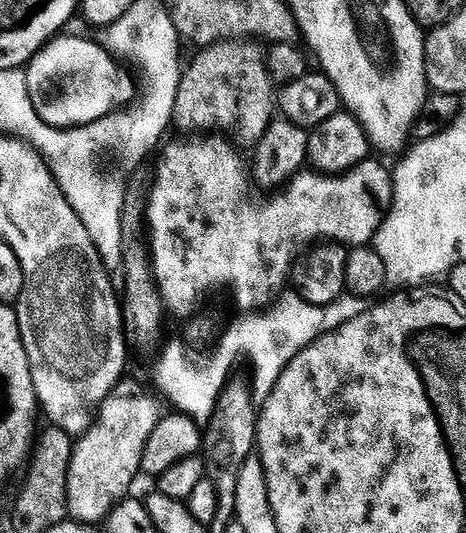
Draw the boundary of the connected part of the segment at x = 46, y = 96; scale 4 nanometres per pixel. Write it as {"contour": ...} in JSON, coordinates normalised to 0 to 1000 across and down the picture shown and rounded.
{"contour":[[[118,68],[75,101],[69,114],[54,126],[60,180],[67,182],[69,203],[82,212],[86,225],[118,240],[148,240],[185,236],[210,221],[236,212],[240,199],[227,191],[210,191],[210,174],[225,161],[245,154],[245,118],[225,84],[208,86],[185,71],[133,71],[142,68]]]}

